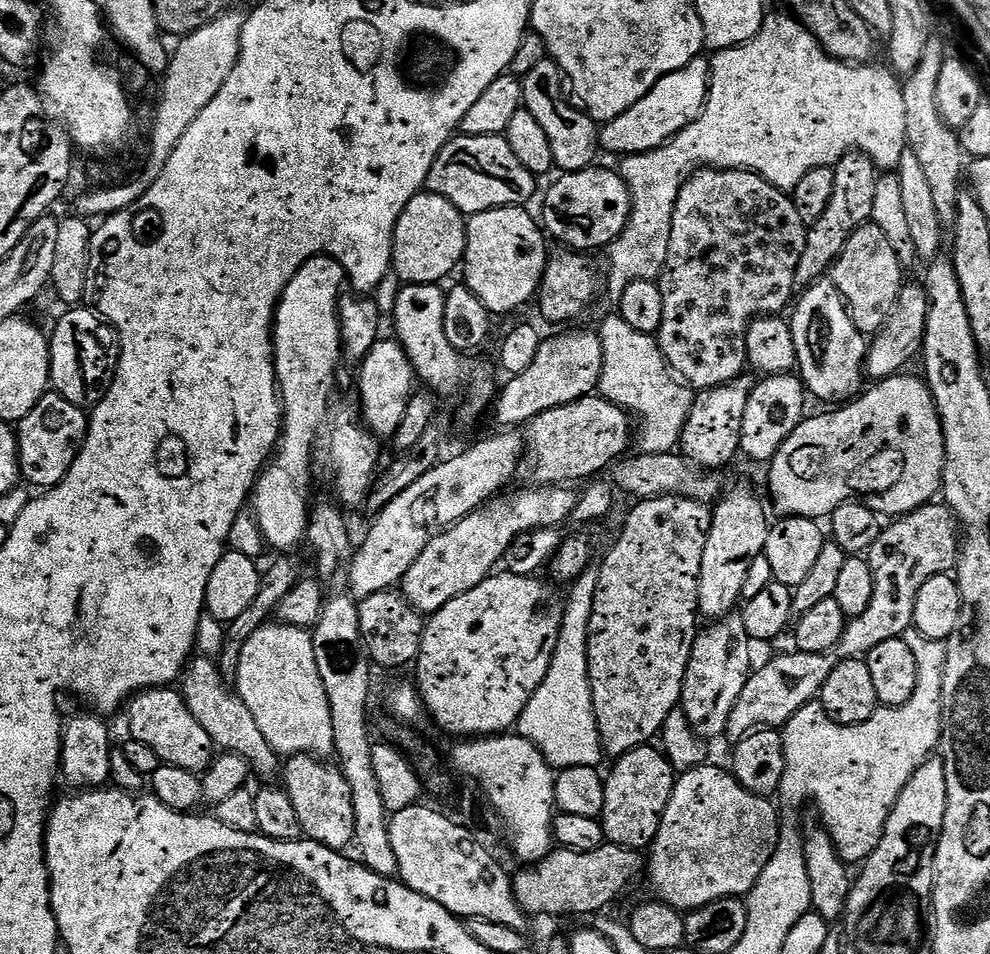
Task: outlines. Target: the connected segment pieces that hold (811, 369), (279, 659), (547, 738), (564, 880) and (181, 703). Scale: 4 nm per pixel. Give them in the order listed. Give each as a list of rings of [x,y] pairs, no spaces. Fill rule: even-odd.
[[[831,279],[819,280],[799,293],[791,312],[796,366],[805,389],[820,400],[851,401],[862,388],[860,375],[866,372],[869,341],[854,326],[842,294],[838,294]]]
[[[279,622],[264,623],[251,634],[242,649],[235,689],[242,702],[246,702],[250,714],[254,714],[254,722],[258,722],[266,742],[270,742],[270,746],[274,746],[274,750],[279,752],[281,757],[297,756],[303,752],[321,758],[333,755],[334,722],[330,722],[330,702],[326,698],[322,674],[318,674],[318,661],[314,658],[314,642],[309,629]]]
[[[593,562],[571,585],[550,670],[534,697],[527,703],[516,727],[517,733],[535,745],[548,764],[556,770],[578,765],[596,768],[600,766],[601,758],[604,758],[596,715],[593,712],[588,652],[590,615],[593,613],[594,593],[600,573],[600,564]]]
[[[604,843],[598,850],[575,852],[557,847],[547,858],[515,873],[516,897],[529,917],[587,916],[611,909],[611,904],[631,886],[646,868],[646,860],[639,851],[617,844]]]
[[[171,687],[149,688],[137,692],[126,705],[128,712],[128,728],[131,739],[146,742],[154,754],[158,754],[161,764],[182,766],[182,770],[190,770],[204,774],[211,767],[214,759],[214,745],[210,734],[198,726],[194,714],[186,706],[184,697]]]

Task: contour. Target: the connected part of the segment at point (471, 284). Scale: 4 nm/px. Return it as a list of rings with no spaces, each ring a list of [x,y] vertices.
[[[523,207],[495,208],[479,212],[467,221],[468,241],[462,261],[463,283],[486,306],[493,317],[500,318],[507,312],[516,312],[523,304],[530,305],[540,289],[547,270],[550,248],[544,245],[545,233],[541,225],[524,212]]]

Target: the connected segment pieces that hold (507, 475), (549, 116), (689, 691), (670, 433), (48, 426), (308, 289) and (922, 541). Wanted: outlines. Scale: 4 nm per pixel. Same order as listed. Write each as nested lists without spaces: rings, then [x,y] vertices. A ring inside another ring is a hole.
[[[500,430],[500,433],[497,436],[488,436],[485,440],[480,440],[477,444],[472,444],[469,446],[465,452],[460,452],[457,456],[452,456],[449,458],[441,459],[440,463],[434,466],[428,473],[424,474],[422,478],[414,482],[412,486],[407,487],[406,490],[402,491],[402,494],[399,494],[398,497],[394,498],[392,502],[389,503],[380,513],[374,516],[374,519],[371,521],[372,529],[364,536],[364,541],[359,541],[358,547],[355,549],[352,562],[348,565],[346,569],[346,580],[348,576],[348,584],[352,589],[350,589],[351,595],[355,597],[357,601],[365,600],[370,598],[370,594],[378,594],[379,592],[386,592],[392,589],[395,589],[397,585],[403,581],[404,575],[410,570],[410,566],[414,566],[414,562],[418,562],[418,554],[422,554],[422,550],[426,550],[426,546],[433,540],[437,532],[443,532],[444,529],[452,527],[453,524],[456,524],[462,518],[466,518],[471,514],[471,512],[476,511],[477,508],[483,508],[485,504],[489,503],[493,498],[499,497],[501,493],[505,491],[504,487],[511,482],[512,479],[516,476],[516,471],[519,470],[520,464],[522,468],[522,461],[526,456],[526,440],[523,435],[520,436],[516,430]]]
[[[534,66],[530,73],[522,78],[523,96],[525,108],[534,114],[534,118],[540,119],[546,138],[550,141],[550,150],[553,150],[555,167],[560,170],[571,169],[573,172],[583,168],[593,167],[592,160],[600,148],[597,121],[588,115],[587,111],[580,109],[571,99],[564,97],[566,82],[563,72],[558,67],[553,67],[552,72],[540,72]]]
[[[738,612],[711,623],[697,635],[687,663],[686,678],[683,679],[681,711],[700,737],[706,740],[723,737],[727,733],[730,712],[742,694],[753,670],[752,641],[746,634],[743,615]]]
[[[608,314],[603,319],[604,325],[598,328],[602,342],[599,395],[614,402],[619,408],[625,408],[638,421],[640,452],[676,452],[686,418],[692,409],[693,389],[681,382],[669,368],[655,335],[634,330],[620,314]]]
[[[55,390],[45,392],[44,396],[26,414],[26,418],[18,421],[15,429],[18,450],[20,451],[20,475],[29,485],[37,484],[37,489],[52,488],[74,466],[74,458],[82,450],[84,440],[88,436],[90,416],[85,409],[74,406],[74,402],[66,402]],[[32,483],[32,484],[31,484]]]
[[[328,254],[315,256],[296,271],[276,306],[276,322],[272,325],[272,345],[276,359],[276,383],[280,386],[280,402],[284,405],[284,426],[280,442],[266,467],[259,473],[250,497],[254,519],[269,549],[296,550],[306,540],[312,496],[312,447],[320,432],[320,423],[328,416],[332,395],[336,392],[336,371],[342,361],[340,339],[340,299],[346,288],[346,268],[339,259]]]
[[[943,502],[924,504],[918,510],[893,519],[889,524],[892,525],[889,528],[887,525],[881,531],[878,542],[874,542],[874,546],[866,553],[868,565],[874,574],[874,598],[862,615],[849,619],[848,629],[834,650],[837,661],[867,657],[868,652],[874,650],[874,646],[901,639],[905,630],[913,627],[914,602],[918,602],[918,590],[922,590],[922,586],[926,586],[930,578],[951,573],[959,561],[962,533],[955,514],[947,504]]]

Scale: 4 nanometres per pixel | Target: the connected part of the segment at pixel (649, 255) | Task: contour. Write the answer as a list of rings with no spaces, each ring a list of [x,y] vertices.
[[[769,11],[767,15],[764,17],[764,21],[762,22],[762,26],[758,30],[758,34],[754,38],[750,38],[750,42],[746,42],[745,44],[740,45],[739,48],[724,48],[721,52],[715,53],[711,57],[713,60],[710,60],[710,83],[708,86],[708,101],[706,102],[706,106],[702,110],[702,114],[699,116],[699,118],[696,119],[693,124],[690,126],[686,126],[686,130],[682,130],[679,134],[675,136],[674,139],[668,140],[665,142],[664,145],[662,145],[661,148],[655,148],[654,150],[650,150],[649,152],[639,152],[637,156],[626,156],[623,157],[619,161],[618,165],[618,171],[620,174],[620,177],[626,181],[628,184],[628,193],[632,195],[632,213],[630,214],[630,218],[626,222],[626,226],[622,230],[622,234],[620,237],[617,238],[615,242],[612,244],[609,244],[607,249],[606,249],[606,255],[608,255],[608,278],[606,274],[606,291],[599,297],[598,300],[598,307],[600,306],[601,308],[601,313],[608,314],[611,313],[613,310],[619,309],[620,303],[623,300],[623,292],[627,290],[627,288],[632,284],[636,283],[639,280],[649,280],[649,281],[659,281],[661,274],[664,272],[664,267],[666,266],[666,254],[668,253],[668,247],[670,246],[670,230],[672,229],[672,215],[674,214],[674,206],[678,202],[678,194],[680,193],[680,187],[683,186],[685,182],[685,178],[689,177],[692,175],[693,172],[696,171],[698,168],[746,168],[748,169],[749,172],[757,172],[759,176],[762,178],[766,178],[766,182],[770,182],[772,185],[775,186],[775,188],[780,188],[783,192],[786,193],[791,193],[791,190],[794,186],[798,186],[799,180],[808,173],[809,170],[814,170],[815,168],[830,168],[833,167],[837,164],[837,162],[840,161],[841,158],[843,158],[846,153],[848,152],[864,152],[868,157],[872,159],[874,163],[876,163],[877,169],[880,170],[894,170],[897,178],[902,182],[902,203],[903,203],[903,208],[904,208],[904,213],[906,214],[906,219],[908,221],[908,225],[910,226],[910,231],[912,235],[912,240],[914,242],[914,250],[916,251],[917,257],[921,261],[924,262],[931,262],[937,257],[941,255],[940,252],[940,247],[943,246],[945,247],[946,244],[946,238],[944,242],[944,232],[946,236],[946,228],[945,225],[940,223],[940,219],[938,218],[938,210],[936,207],[934,207],[934,197],[933,194],[930,191],[930,185],[929,182],[927,181],[924,172],[922,171],[922,166],[918,162],[918,157],[914,155],[913,152],[908,151],[908,139],[906,138],[906,102],[904,101],[904,90],[901,84],[901,81],[898,79],[897,75],[895,72],[892,71],[891,67],[888,66],[883,66],[884,68],[879,68],[879,63],[876,62],[869,62],[867,64],[845,64],[843,60],[836,60],[826,49],[821,46],[821,44],[818,43],[818,41],[814,38],[814,34],[810,34],[810,30],[806,27],[804,27],[803,23],[799,19],[796,20],[792,16],[783,16],[782,13],[780,12],[772,12]]]

